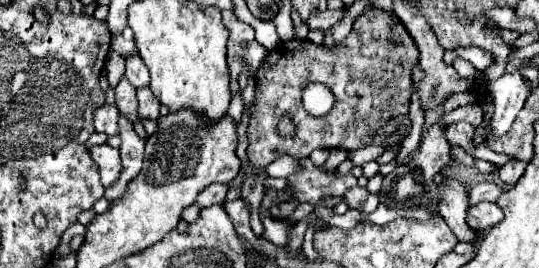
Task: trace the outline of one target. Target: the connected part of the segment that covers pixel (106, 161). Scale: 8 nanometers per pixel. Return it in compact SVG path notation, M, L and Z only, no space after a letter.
M103 143L103 145L91 147L89 155L97 163L97 167L99 167L99 175L101 175L103 187L109 187L111 183L115 183L115 179L119 177L119 171L121 171L119 151Z

